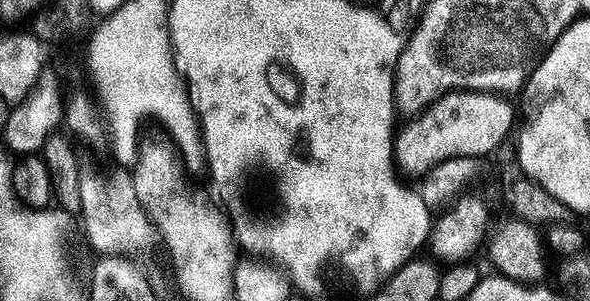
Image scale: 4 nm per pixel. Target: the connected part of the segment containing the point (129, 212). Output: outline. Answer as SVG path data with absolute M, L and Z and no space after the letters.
M78 152L80 166L80 206L82 211L82 228L95 248L95 253L113 256L124 246L134 248L150 248L159 239L158 230L154 227L146 211L140 206L136 198L134 177L129 167L118 162L105 164L97 160L90 152Z

